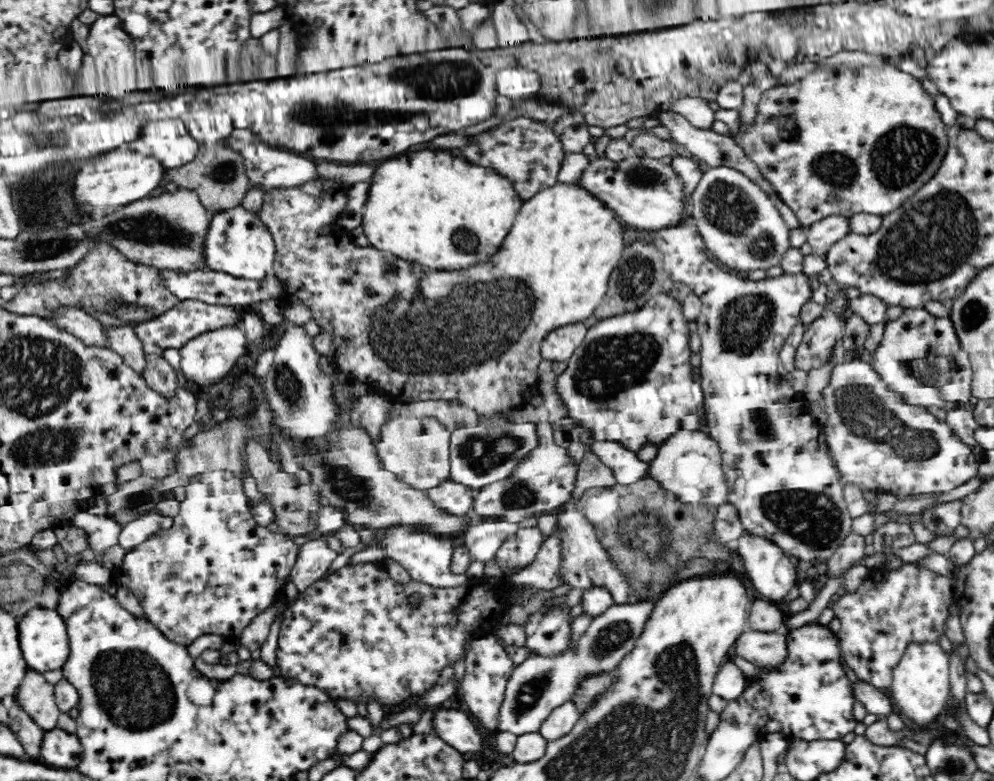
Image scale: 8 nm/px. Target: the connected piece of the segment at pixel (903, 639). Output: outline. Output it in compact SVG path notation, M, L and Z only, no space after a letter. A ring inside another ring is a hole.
M913 562L905 563L898 571L888 571L884 565L868 570L862 586L854 594L831 602L834 615L841 624L837 637L847 668L852 668L860 681L879 689L889 688L894 667L902 658L907 644L912 641L938 641L938 636L943 633L944 621L950 616L948 604L953 598L953 584L953 579L930 572Z

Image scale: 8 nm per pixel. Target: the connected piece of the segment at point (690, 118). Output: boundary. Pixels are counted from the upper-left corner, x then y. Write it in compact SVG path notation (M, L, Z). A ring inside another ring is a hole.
M683 96L669 104L669 110L681 114L694 128L708 130L714 122L714 110L702 97Z

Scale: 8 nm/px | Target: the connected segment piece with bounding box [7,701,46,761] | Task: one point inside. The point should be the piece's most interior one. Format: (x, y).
(31, 736)

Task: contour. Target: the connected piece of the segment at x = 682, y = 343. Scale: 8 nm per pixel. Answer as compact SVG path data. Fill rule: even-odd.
M669 292L656 294L643 308L635 312L625 313L624 315L608 317L607 319L598 320L595 325L592 325L582 339L582 342L574 349L572 356L568 359L568 367L560 376L556 378L555 393L559 396L567 416L576 419L578 425L589 428L589 437L592 442L615 442L621 444L624 450L629 450L634 454L638 454L644 446L652 444L660 447L664 440L668 440L678 431L696 431L700 426L703 426L704 416L704 397L700 388L692 388L696 386L694 382L694 372L690 366L690 327L693 326L691 320L686 319L683 314L683 304L670 296Z

